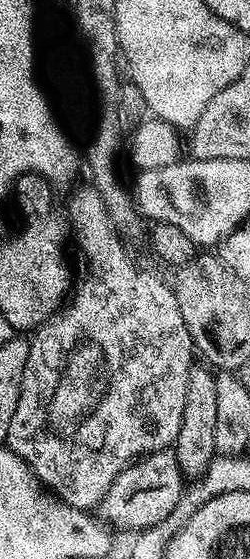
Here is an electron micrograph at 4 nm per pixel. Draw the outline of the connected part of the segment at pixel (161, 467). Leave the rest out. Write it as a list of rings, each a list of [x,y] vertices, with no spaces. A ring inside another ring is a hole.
[[[175,449],[155,450],[126,467],[116,477],[114,484],[110,484],[104,498],[99,502],[99,517],[109,527],[117,526],[120,530],[141,532],[150,529],[152,525],[158,525],[166,516],[170,516],[170,512],[174,512],[174,504],[178,504],[180,493],[185,487],[186,479],[180,471]]]

